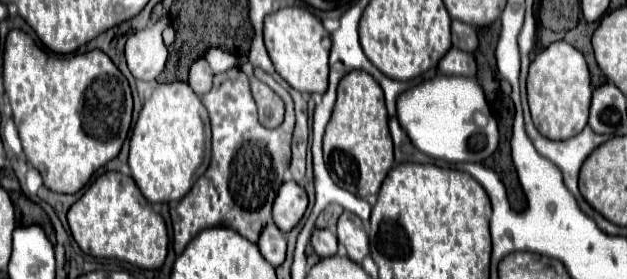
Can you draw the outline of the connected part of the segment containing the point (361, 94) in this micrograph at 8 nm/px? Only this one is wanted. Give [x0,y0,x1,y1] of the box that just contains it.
[323,71,393,197]

